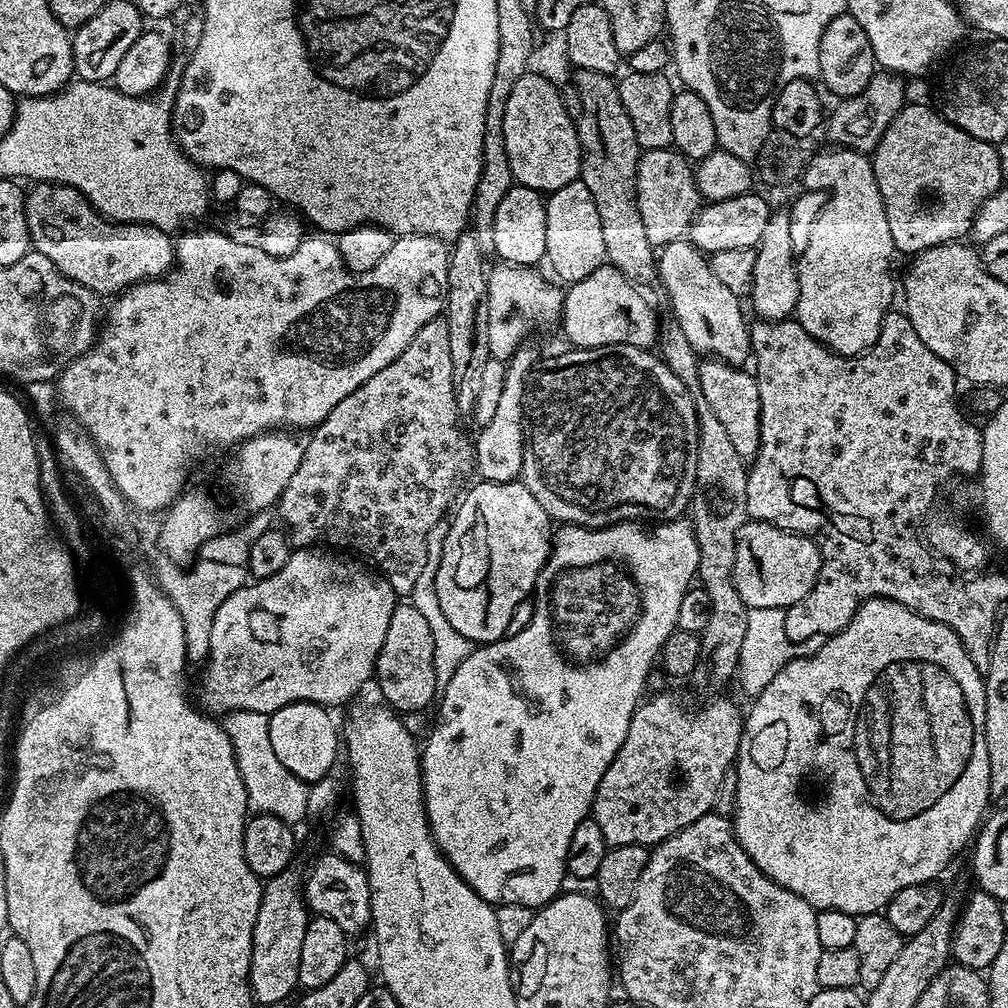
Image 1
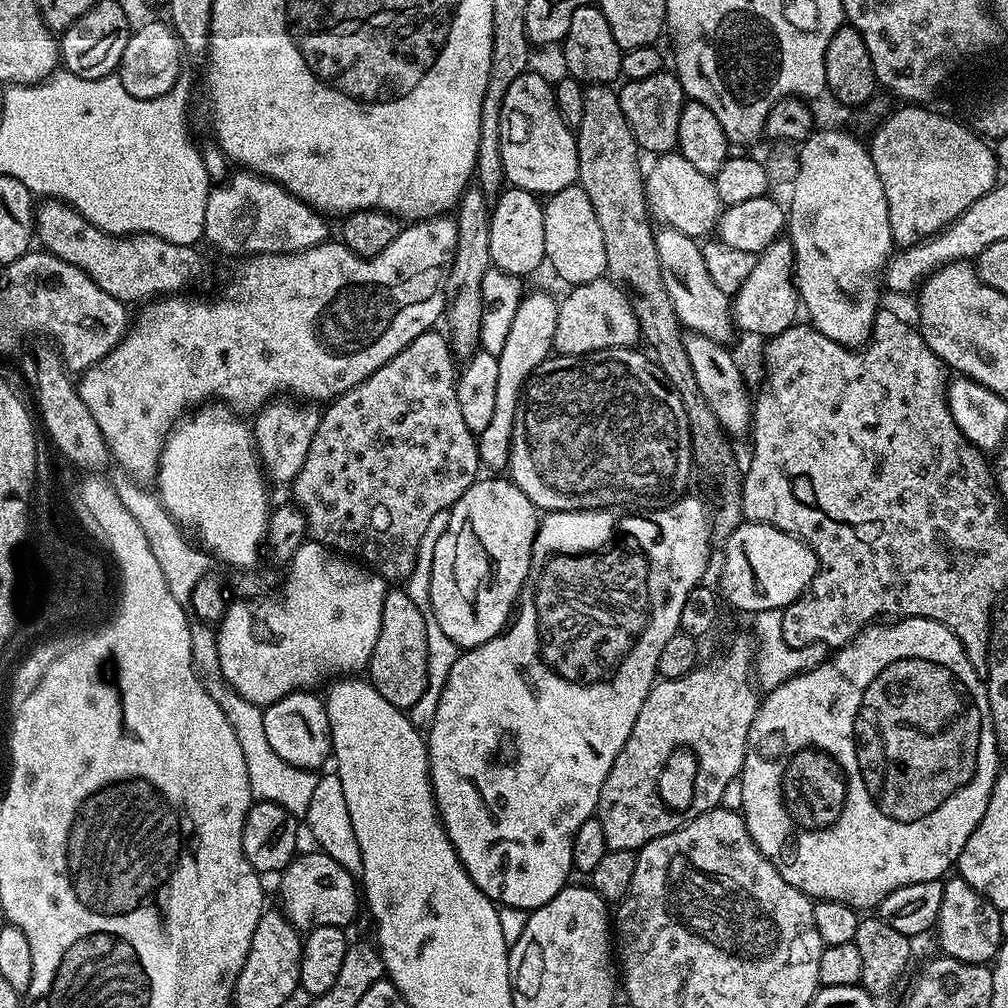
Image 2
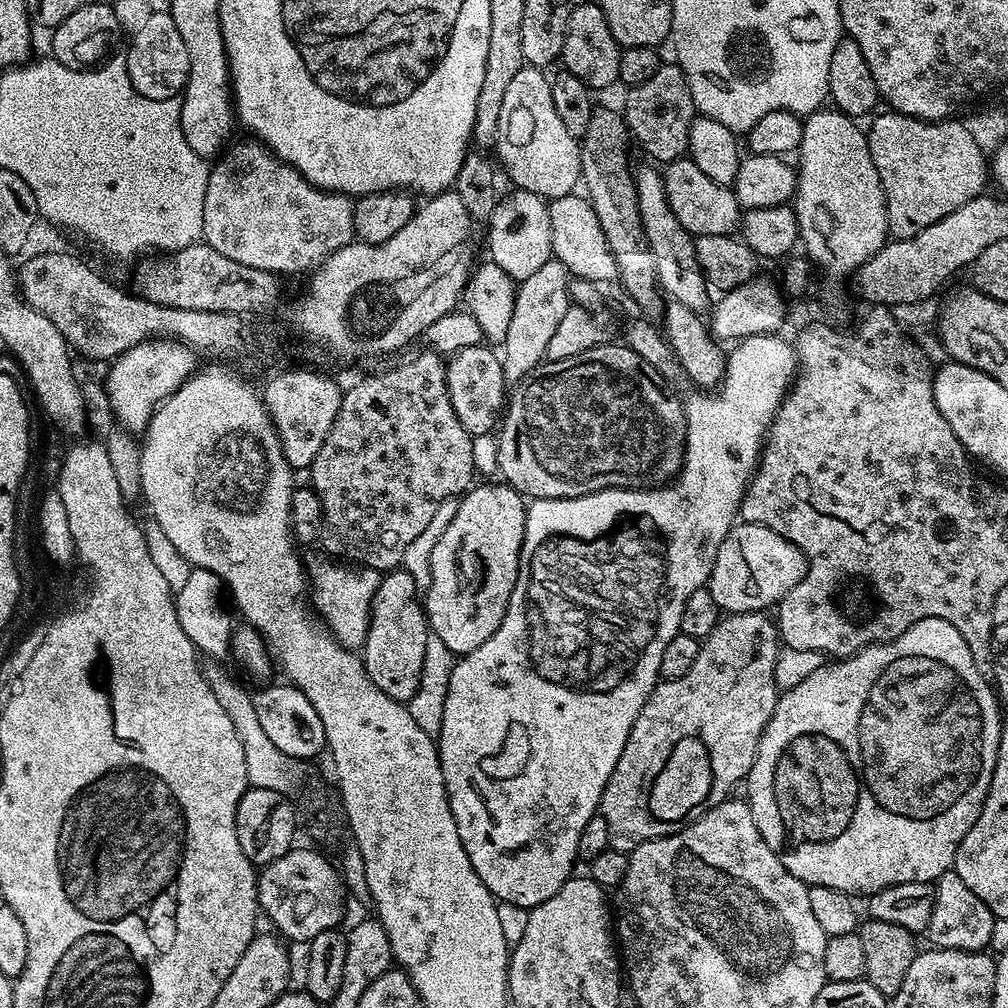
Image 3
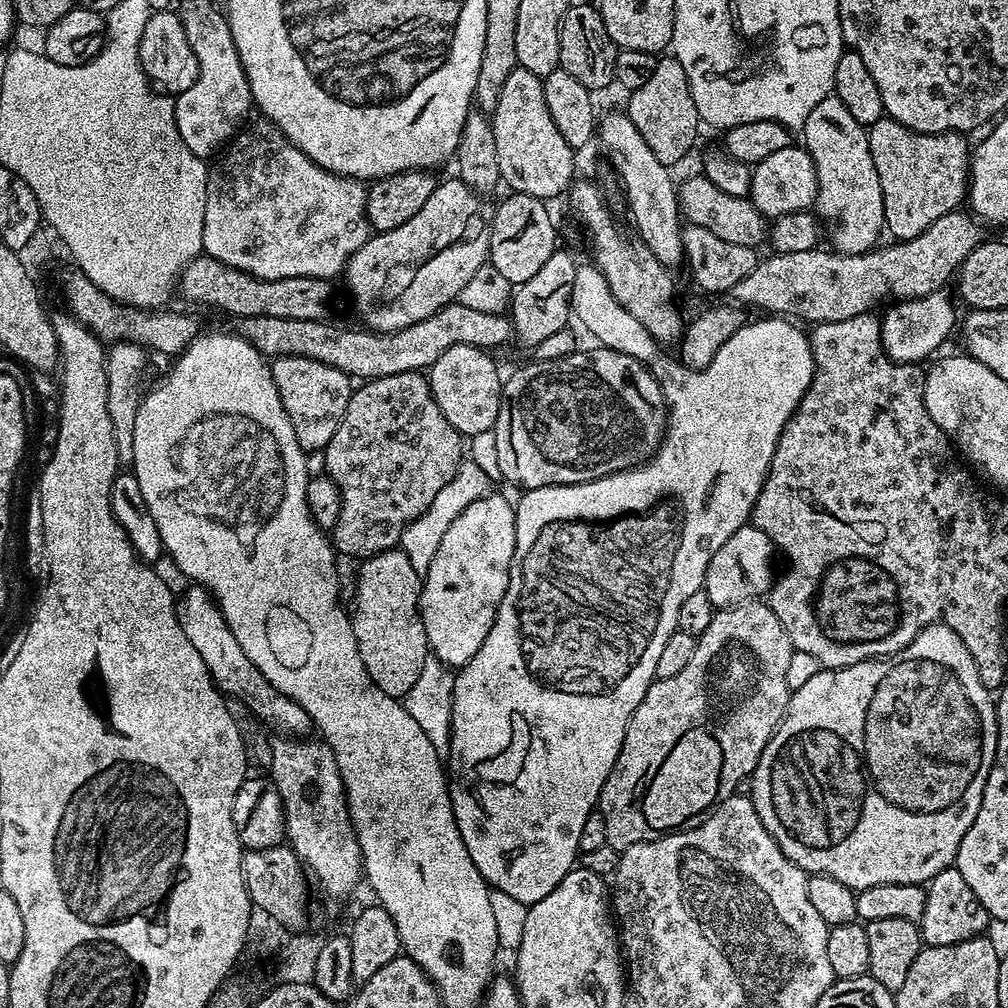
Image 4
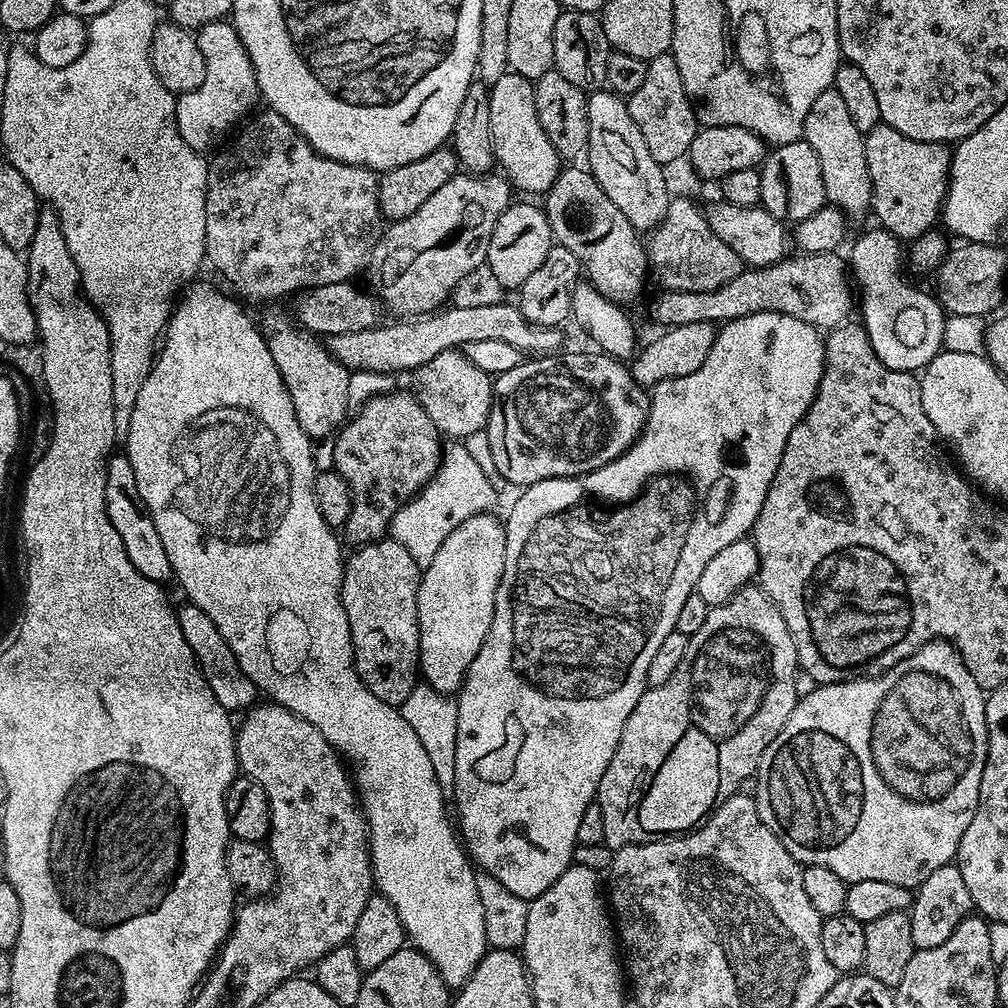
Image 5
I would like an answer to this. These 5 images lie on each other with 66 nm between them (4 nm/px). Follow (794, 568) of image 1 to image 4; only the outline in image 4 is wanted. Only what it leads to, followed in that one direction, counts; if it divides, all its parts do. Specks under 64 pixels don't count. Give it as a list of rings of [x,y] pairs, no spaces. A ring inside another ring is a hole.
[[[745,526],[734,530],[730,538],[719,548],[718,554],[710,558],[702,591],[710,598],[716,609],[734,608],[747,600],[763,597],[774,583],[772,574],[772,539],[762,530]]]

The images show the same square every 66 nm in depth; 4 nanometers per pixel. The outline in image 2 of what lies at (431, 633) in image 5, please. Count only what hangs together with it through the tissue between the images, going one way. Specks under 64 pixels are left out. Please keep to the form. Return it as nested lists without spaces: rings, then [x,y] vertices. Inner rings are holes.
[[[477,478],[466,490],[466,494],[462,494],[462,498],[458,498],[458,502],[452,505],[448,528],[442,534],[442,538],[438,538],[438,546],[434,546],[434,570],[430,570],[430,602],[434,606],[434,618],[438,618],[438,626],[442,626],[444,633],[450,637],[450,642],[454,642],[461,650],[476,648],[482,642],[490,642],[490,638],[499,636],[509,623],[532,565],[532,547],[542,519],[541,513],[530,502],[530,498],[526,498],[526,494],[522,490],[518,490],[518,486],[513,484],[511,479],[484,479]]]

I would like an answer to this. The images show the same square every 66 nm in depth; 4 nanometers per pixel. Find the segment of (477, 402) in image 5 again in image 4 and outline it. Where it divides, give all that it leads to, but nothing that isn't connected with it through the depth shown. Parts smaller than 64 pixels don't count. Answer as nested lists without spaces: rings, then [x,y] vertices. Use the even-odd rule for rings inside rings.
[[[450,346],[450,350],[438,354],[426,372],[428,385],[446,422],[450,422],[464,438],[491,433],[498,422],[502,375],[488,356],[491,355],[478,346]]]

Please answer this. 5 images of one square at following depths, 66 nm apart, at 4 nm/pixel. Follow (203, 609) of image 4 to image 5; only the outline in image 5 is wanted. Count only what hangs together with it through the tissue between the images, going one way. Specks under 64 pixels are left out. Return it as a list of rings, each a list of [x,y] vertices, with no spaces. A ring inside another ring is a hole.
[[[187,602],[181,604],[181,608],[175,609],[176,621],[182,630],[182,638],[186,638],[196,663],[200,666],[200,672],[206,678],[210,690],[214,690],[214,698],[218,698],[220,705],[232,714],[253,707],[258,700],[257,686],[240,672],[240,665],[237,664],[230,646],[226,646],[222,634],[218,634],[218,626],[214,626],[214,622],[210,622],[208,615],[198,606]]]

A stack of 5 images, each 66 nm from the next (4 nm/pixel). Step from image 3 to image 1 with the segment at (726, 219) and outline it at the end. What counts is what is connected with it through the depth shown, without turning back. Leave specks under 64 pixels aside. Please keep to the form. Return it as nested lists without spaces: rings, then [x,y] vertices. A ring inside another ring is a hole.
[[[650,148],[641,155],[636,171],[636,209],[646,226],[646,238],[654,246],[663,246],[689,235],[692,221],[702,207],[696,189],[696,174],[687,156],[675,148]]]

